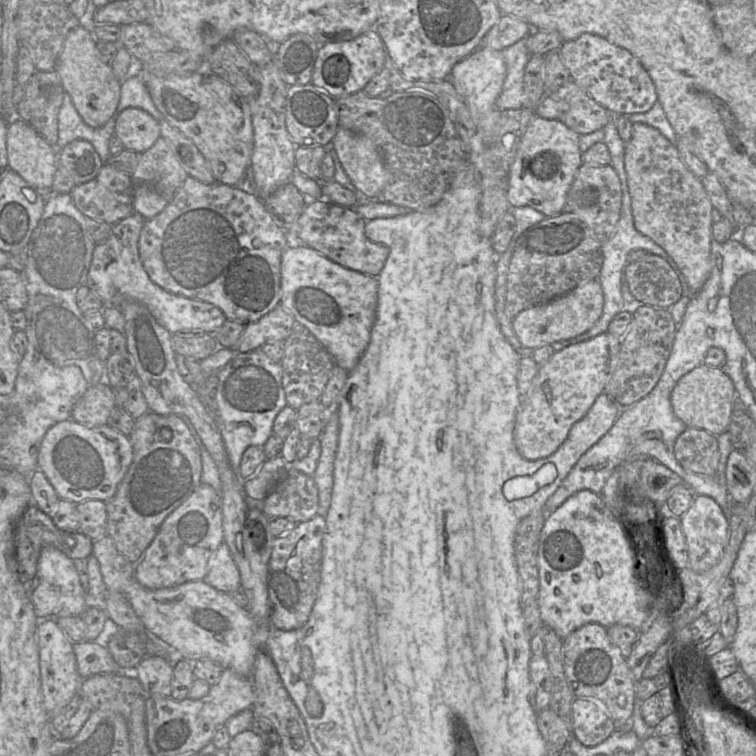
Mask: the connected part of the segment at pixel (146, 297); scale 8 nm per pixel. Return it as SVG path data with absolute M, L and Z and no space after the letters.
M133 212L112 225L108 238L94 247L86 285L103 300L105 306L117 307L124 300L135 300L143 304L172 335L195 329L205 333L216 332L227 320L218 307L168 292L150 279L140 260L138 249L138 239L145 221L142 216Z

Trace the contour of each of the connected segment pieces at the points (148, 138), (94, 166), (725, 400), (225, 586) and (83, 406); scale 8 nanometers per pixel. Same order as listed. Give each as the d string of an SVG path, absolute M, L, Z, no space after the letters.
M126 108L116 119L114 135L124 149L141 154L160 137L160 125L149 113L139 108Z
M78 139L57 150L57 166L64 168L79 185L94 179L103 162L88 141Z
M704 363L685 374L677 382L670 395L674 414L687 426L706 430L719 436L728 430L736 389L722 368Z
M225 542L214 553L204 580L223 593L231 593L241 586L239 569Z
M107 383L89 385L74 405L71 419L86 427L106 425L111 411L116 406L113 388Z

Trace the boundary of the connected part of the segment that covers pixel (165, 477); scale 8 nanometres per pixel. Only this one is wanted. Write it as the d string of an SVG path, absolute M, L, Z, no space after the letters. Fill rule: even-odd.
M149 410L135 420L129 439L133 448L133 461L116 494L106 502L107 535L113 539L117 550L130 563L136 564L153 541L165 518L185 502L201 484L202 461L198 444L183 418L178 415L159 415ZM162 428L169 428L172 431L170 441L159 440L159 431Z

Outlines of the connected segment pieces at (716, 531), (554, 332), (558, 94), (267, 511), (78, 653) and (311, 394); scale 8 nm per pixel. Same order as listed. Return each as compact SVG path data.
M695 495L690 508L679 517L688 550L687 567L695 572L705 572L721 559L729 540L729 523L726 512L710 496Z
M589 280L554 300L521 311L513 319L513 329L523 347L537 349L587 332L600 318L603 306L604 295L599 280Z
M573 80L546 94L550 94L555 100L565 100L568 103L569 109L559 120L579 135L600 130L611 119L612 114Z
M288 465L283 476L263 500L261 511L267 518L286 518L297 524L308 521L317 514L318 501L318 488L313 477Z
M95 641L73 643L73 651L78 673L83 679L96 674L124 674L129 671L123 670L115 662L107 647Z
M295 323L284 341L284 355L281 360L282 387L287 405L297 411L304 404L320 400L335 365L333 356L315 336L302 324Z

